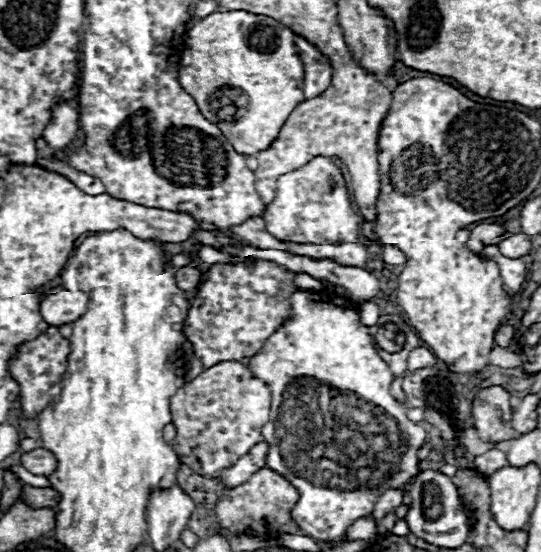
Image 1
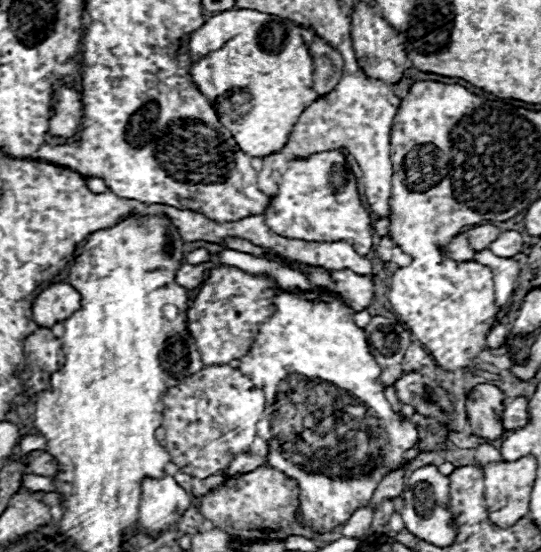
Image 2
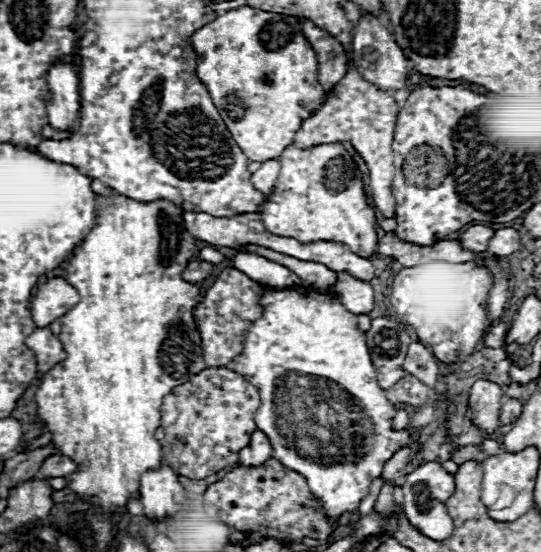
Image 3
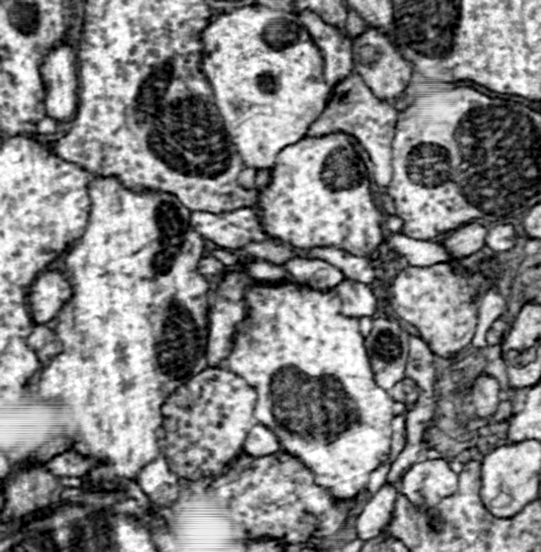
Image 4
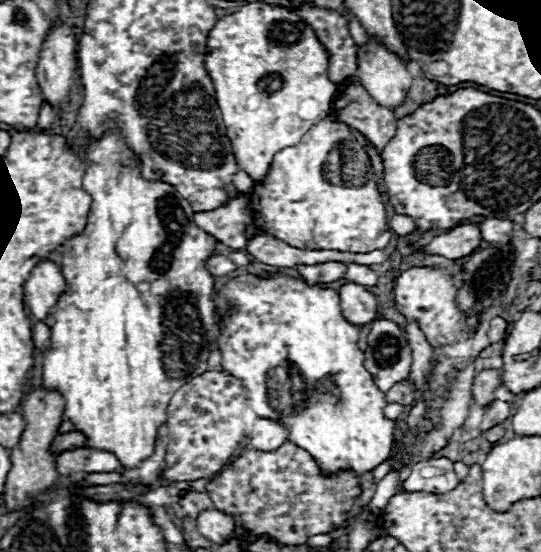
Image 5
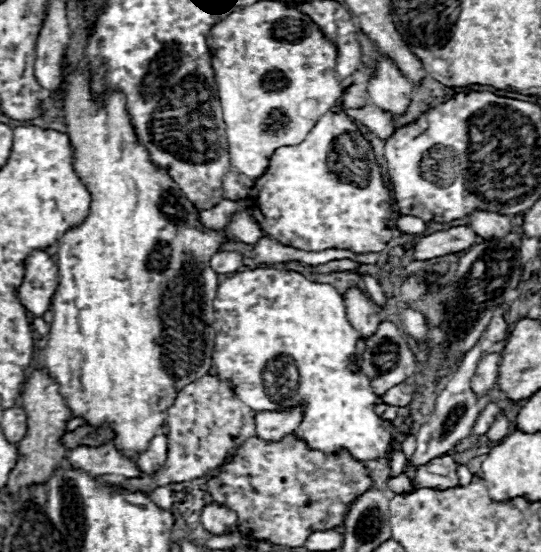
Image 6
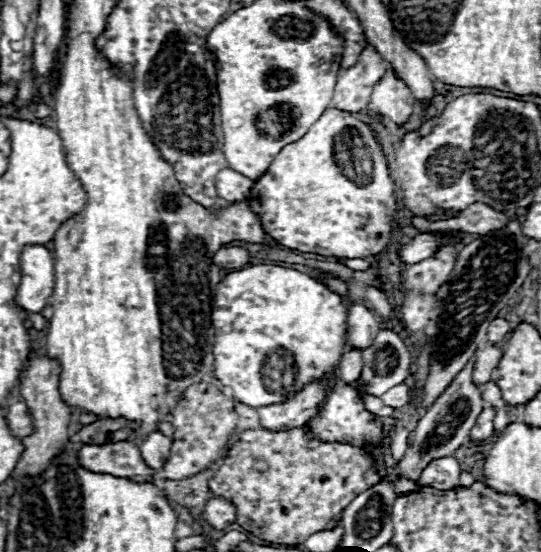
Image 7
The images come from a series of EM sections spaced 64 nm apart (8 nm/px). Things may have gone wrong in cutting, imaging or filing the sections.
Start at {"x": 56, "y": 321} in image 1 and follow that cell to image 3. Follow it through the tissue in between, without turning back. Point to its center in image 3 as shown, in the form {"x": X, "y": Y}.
{"x": 56, "y": 296}

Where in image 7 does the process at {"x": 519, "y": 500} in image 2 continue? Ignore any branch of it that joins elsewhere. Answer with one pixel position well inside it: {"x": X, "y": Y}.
{"x": 520, "y": 463}

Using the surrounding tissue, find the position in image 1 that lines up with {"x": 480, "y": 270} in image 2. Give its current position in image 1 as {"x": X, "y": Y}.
{"x": 486, "y": 269}

